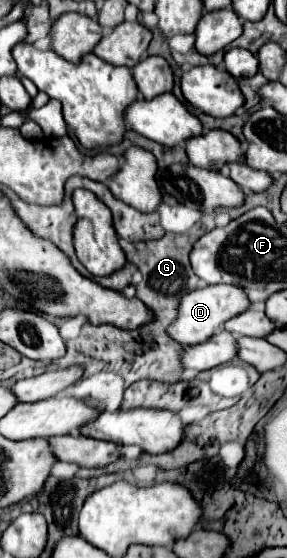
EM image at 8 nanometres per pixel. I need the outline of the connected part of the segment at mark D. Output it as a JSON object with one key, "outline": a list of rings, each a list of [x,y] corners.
{"outline":[[[216,284],[216,286],[204,286],[192,292],[186,292],[180,298],[178,304],[178,314],[174,318],[174,322],[166,328],[168,336],[174,342],[180,342],[182,346],[192,346],[196,342],[204,342],[208,340],[216,328],[220,328],[226,320],[230,320],[234,314],[244,312],[246,308],[250,308],[250,300],[244,294],[242,288],[238,286],[228,286],[228,284]]]}

